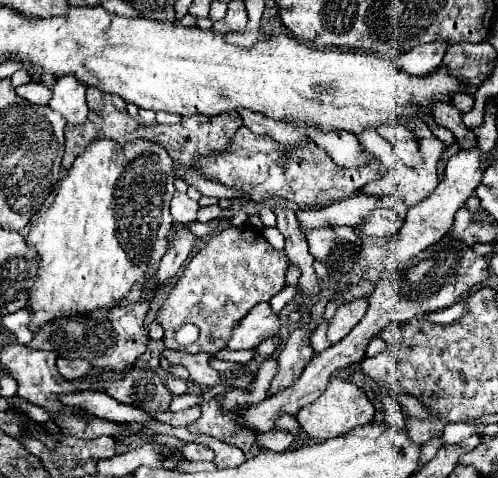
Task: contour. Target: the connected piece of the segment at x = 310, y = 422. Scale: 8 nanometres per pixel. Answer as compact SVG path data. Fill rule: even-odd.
M332 378L328 388L324 390L324 394L310 406L304 406L300 412L298 412L298 422L302 426L302 430L310 436L310 438L316 438L316 440L328 440L328 438L334 438L334 436L340 436L340 434L346 434L348 430L356 428L356 426L366 426L368 422L372 422L374 418L374 406L370 404L370 400L366 398L366 394L350 384L350 382L344 382L342 378Z

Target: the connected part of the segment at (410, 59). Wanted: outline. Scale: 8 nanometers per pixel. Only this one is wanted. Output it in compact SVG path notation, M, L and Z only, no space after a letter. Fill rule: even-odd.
M442 42L420 44L410 52L398 56L394 64L398 70L406 72L408 76L430 76L440 66L446 48L448 44L442 44Z

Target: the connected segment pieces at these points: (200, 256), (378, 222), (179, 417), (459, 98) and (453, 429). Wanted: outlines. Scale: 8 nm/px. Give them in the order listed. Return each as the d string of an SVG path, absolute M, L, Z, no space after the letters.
M244 224L244 226L228 226L226 230L216 232L206 246L186 264L182 276L178 278L178 282L174 284L168 300L162 304L162 308L158 310L156 320L164 326L166 334L164 334L164 344L168 348L178 348L180 344L174 338L174 332L186 324L192 322L198 326L200 336L194 344L190 346L180 346L184 352L208 352L208 354L216 354L220 350L224 350L226 346L222 344L228 342L228 336L232 334L232 326L236 326L248 312L250 308L254 308L260 302L268 302L276 292L280 292L286 282L284 282L284 274L288 270L288 258L284 256L284 250L274 250L268 240L262 236L262 232L258 228L254 228L252 224Z
M378 208L376 212L372 212L372 216L368 216L366 222L362 222L360 232L366 236L374 236L374 238L386 238L396 234L402 228L402 222L398 220L398 216L394 214L394 210L390 208Z
M192 406L192 408L186 408L182 412L164 412L164 414L152 414L152 418L156 418L157 421L174 426L174 428L180 428L180 426L188 426L192 422L196 422L196 418L200 416L200 406Z
M458 92L458 94L452 98L452 104L454 104L460 112L468 112L468 110L472 110L472 106L474 106L474 96L472 96L472 94L466 94L466 92Z
M463 422L449 423L445 426L444 434L441 440L444 444L457 444L461 441L469 438L473 434L477 434L477 427L474 425L468 425Z

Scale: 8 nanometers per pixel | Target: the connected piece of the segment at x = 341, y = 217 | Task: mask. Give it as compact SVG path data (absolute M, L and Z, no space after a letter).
M354 194L350 198L344 198L340 202L332 202L330 206L312 210L312 208L300 208L296 212L300 232L306 234L312 228L326 228L326 226L358 226L374 208L376 198Z

